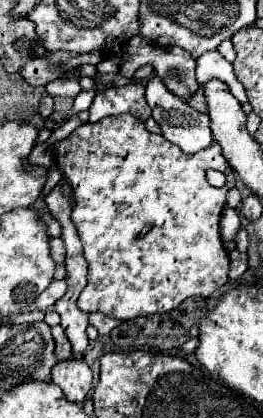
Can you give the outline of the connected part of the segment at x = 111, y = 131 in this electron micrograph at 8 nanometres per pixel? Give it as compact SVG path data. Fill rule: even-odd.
M120 114L79 126L69 138L57 142L53 150L63 178L73 186L75 208L71 218L89 264L87 286L77 300L77 306L83 312L101 312L117 320L167 314L185 298L209 298L215 290L227 284L229 256L219 234L219 216L225 204L225 194L235 186L237 178L225 160L219 142L187 156L161 134L147 132L143 120L131 114ZM209 168L221 170L227 176L223 188L209 186L205 178Z

